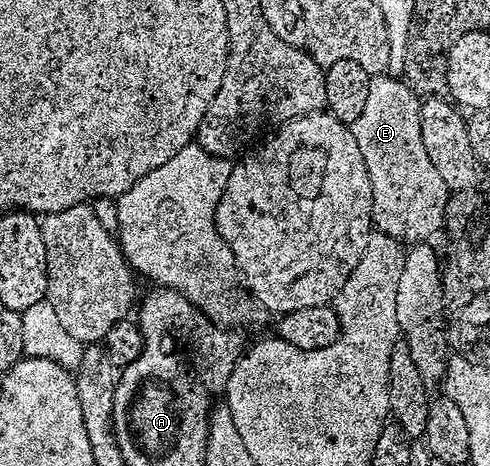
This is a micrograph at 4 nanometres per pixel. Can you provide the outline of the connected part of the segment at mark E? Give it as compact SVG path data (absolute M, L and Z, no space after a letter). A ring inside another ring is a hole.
M388 73L370 77L363 112L359 112L359 116L351 123L355 144L359 144L359 152L363 154L371 180L374 227L397 238L393 240L401 240L401 237L408 232L409 226L417 226L420 222L423 229L437 231L440 231L445 223L443 204L447 192L444 189L443 176L439 176L435 164L431 164L431 156L427 156L427 148L423 148L421 98L415 91L417 90L407 81L397 76L390 76Z

